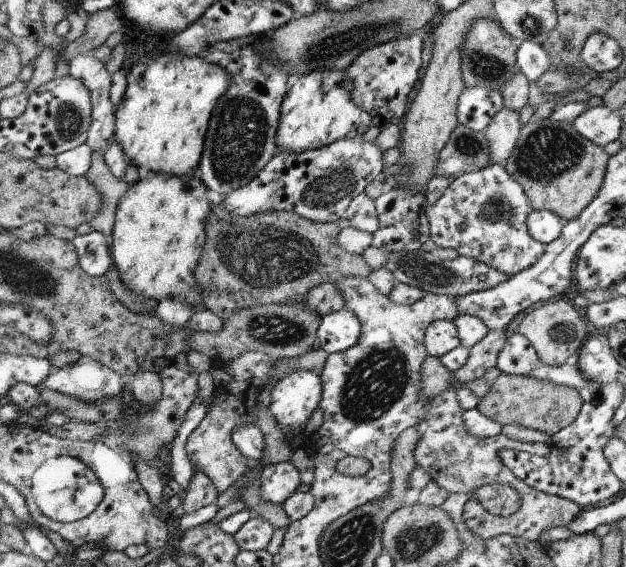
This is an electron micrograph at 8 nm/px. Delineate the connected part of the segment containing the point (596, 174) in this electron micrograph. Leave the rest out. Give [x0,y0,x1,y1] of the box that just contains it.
[503,117,610,221]

